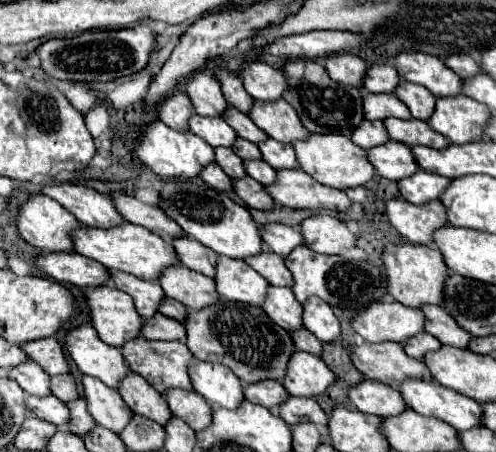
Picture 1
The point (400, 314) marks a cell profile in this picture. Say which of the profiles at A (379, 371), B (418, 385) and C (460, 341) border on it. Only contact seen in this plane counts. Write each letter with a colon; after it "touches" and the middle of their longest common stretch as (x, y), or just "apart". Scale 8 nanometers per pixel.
A: touches (383, 341)
B: apart
C: touches (423, 318)

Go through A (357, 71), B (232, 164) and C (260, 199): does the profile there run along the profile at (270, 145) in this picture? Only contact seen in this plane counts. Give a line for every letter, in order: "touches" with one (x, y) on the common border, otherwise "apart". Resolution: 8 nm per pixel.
A: apart
B: apart
C: apart

